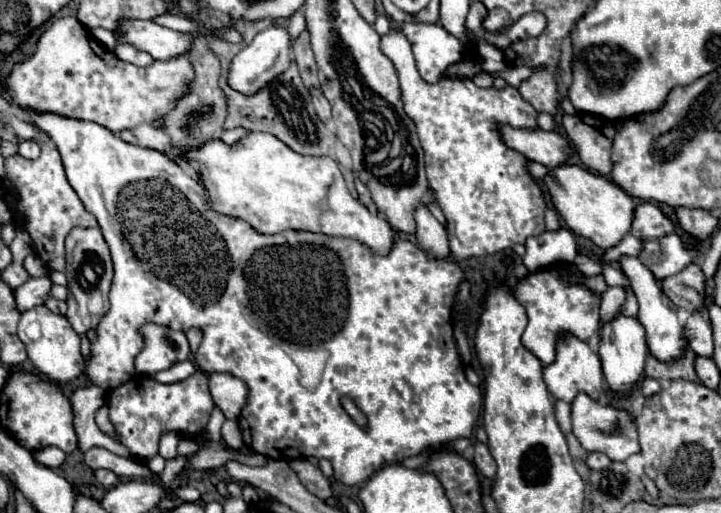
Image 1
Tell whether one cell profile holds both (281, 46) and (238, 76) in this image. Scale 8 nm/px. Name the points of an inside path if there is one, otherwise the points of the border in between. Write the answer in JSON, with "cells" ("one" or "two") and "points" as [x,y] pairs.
{"cells":"one","points":[[259,56]]}

